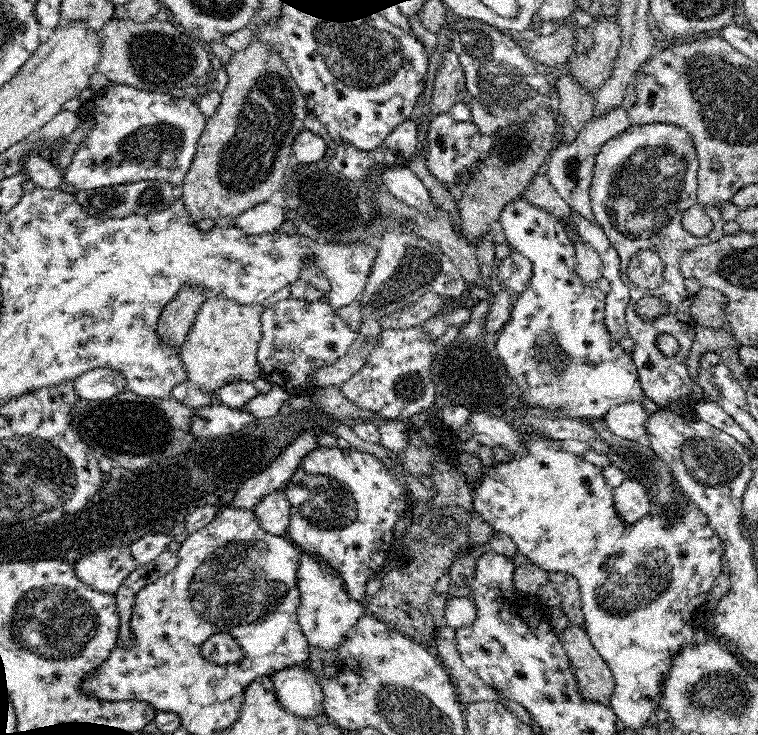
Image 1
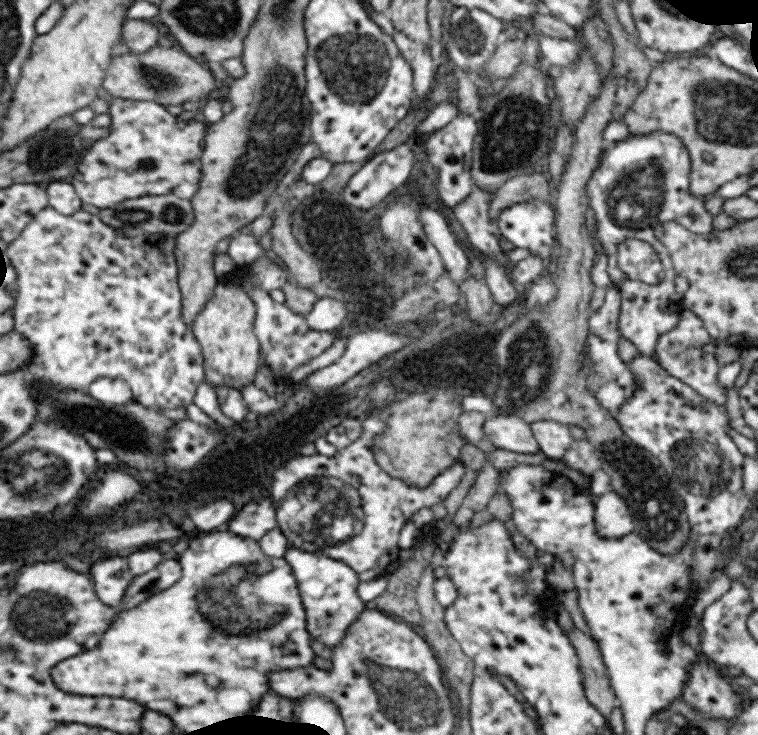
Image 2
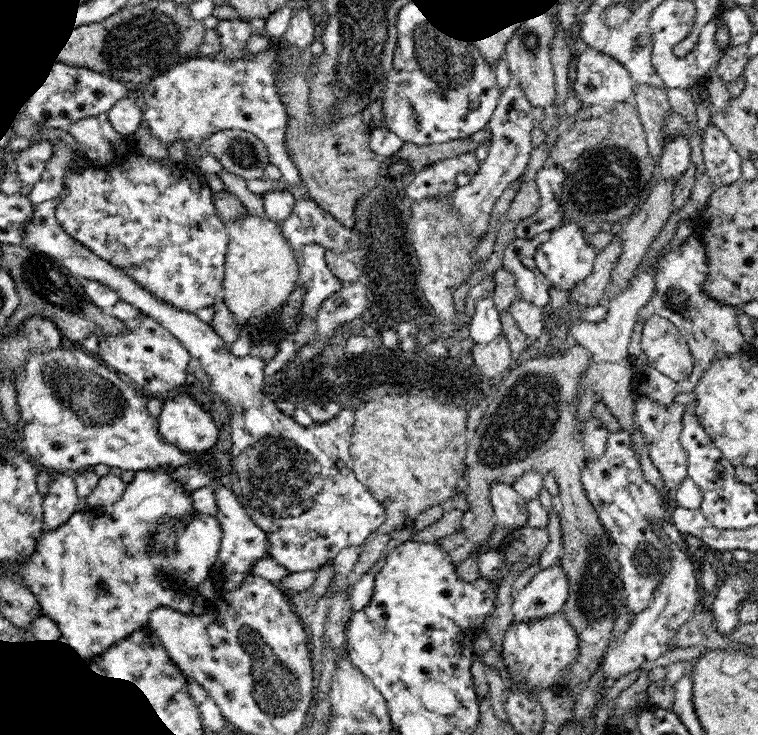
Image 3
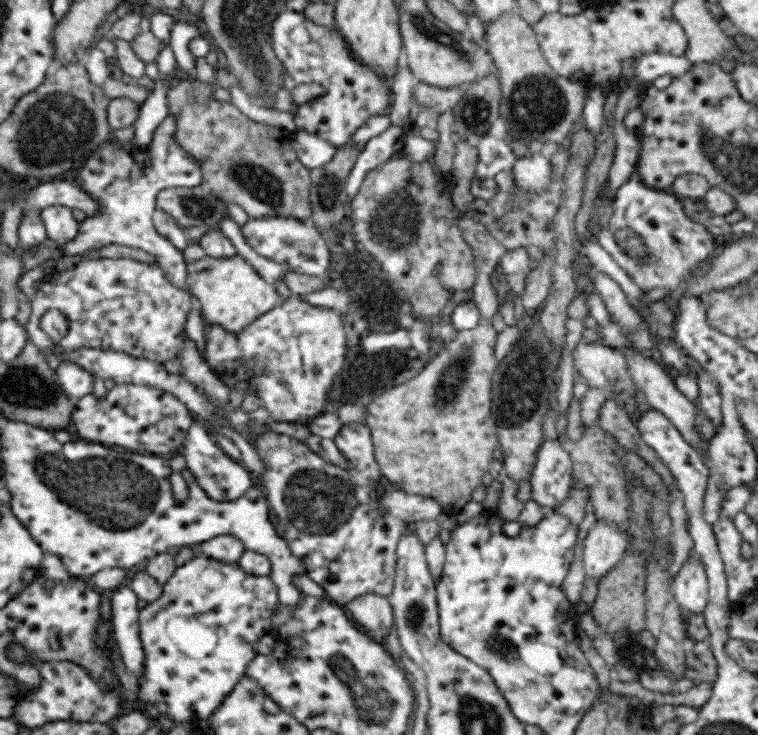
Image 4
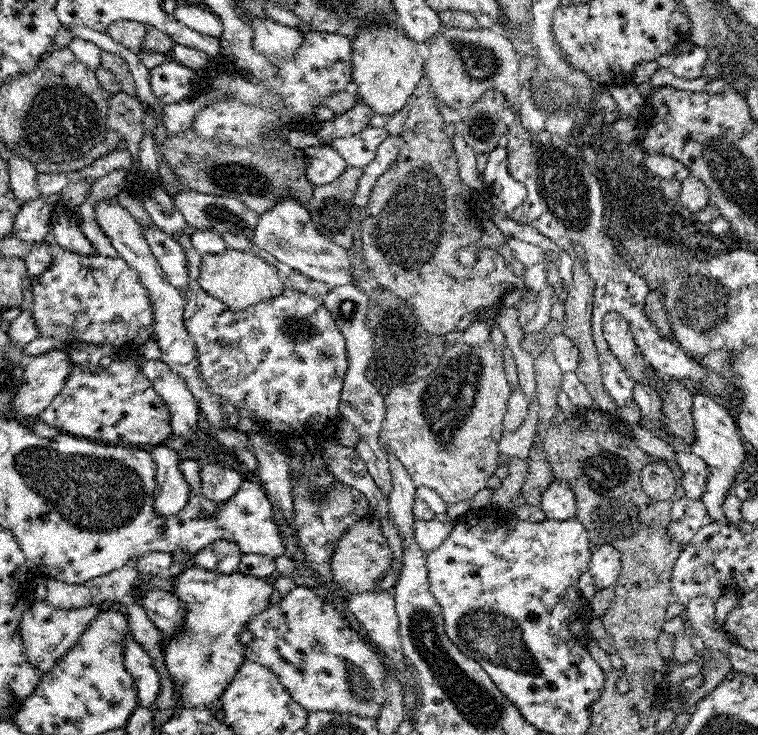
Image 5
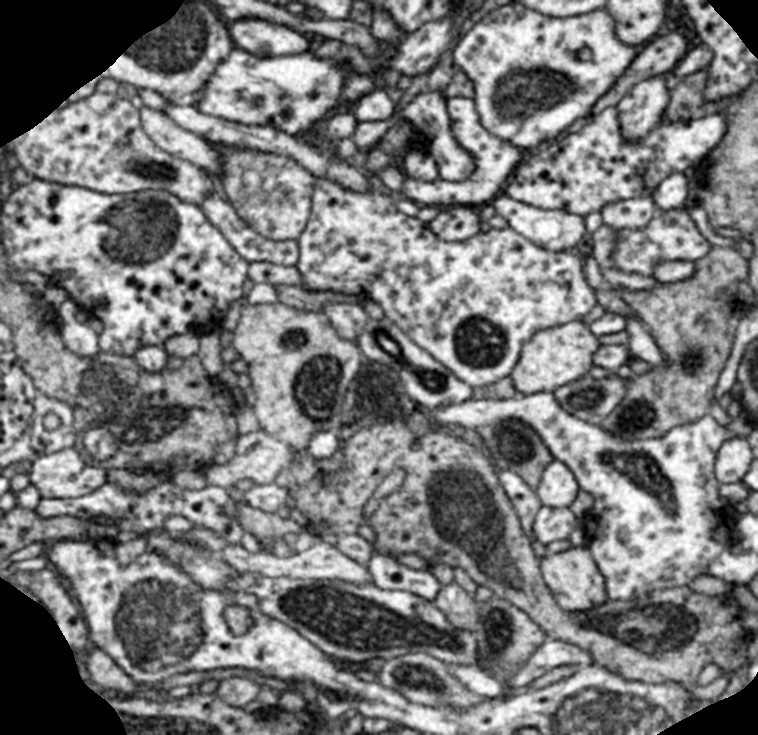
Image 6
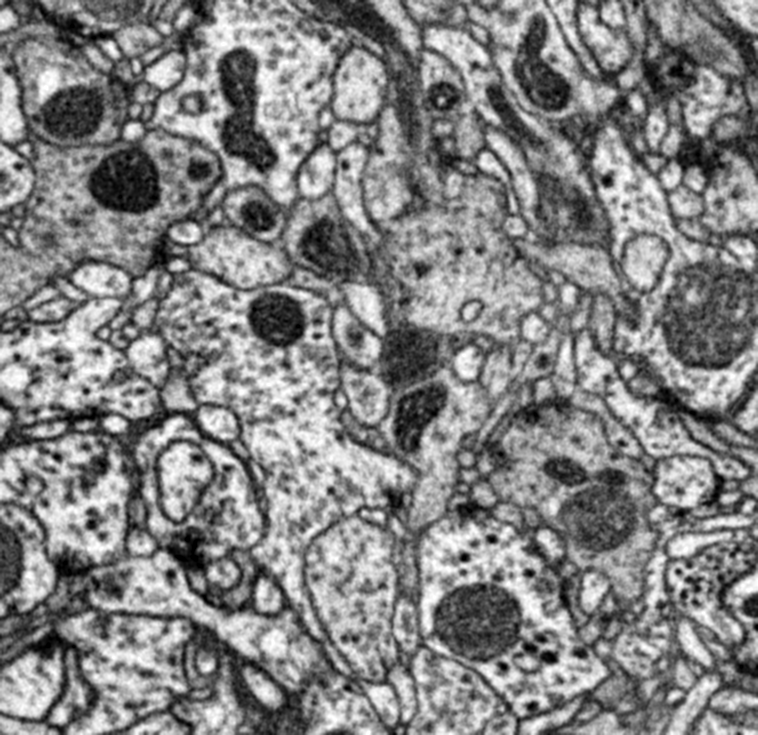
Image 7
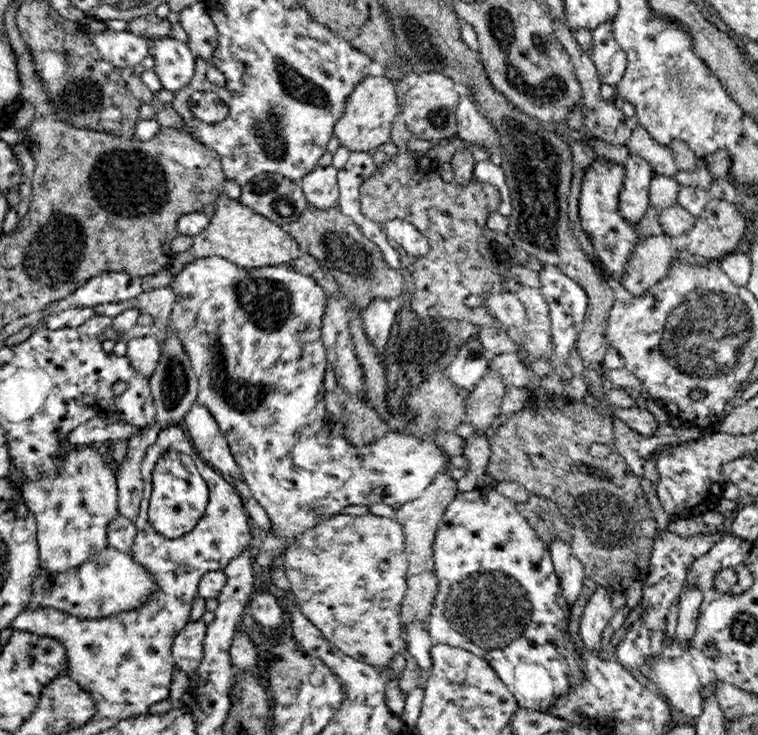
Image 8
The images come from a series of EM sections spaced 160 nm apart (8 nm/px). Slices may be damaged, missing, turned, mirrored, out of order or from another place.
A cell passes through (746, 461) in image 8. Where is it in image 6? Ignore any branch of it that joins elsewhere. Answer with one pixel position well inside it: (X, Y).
(211, 507)

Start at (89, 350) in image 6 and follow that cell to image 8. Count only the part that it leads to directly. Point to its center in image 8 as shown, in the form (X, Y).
(599, 610)

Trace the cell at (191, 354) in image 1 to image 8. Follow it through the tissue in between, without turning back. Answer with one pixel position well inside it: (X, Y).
(236, 232)

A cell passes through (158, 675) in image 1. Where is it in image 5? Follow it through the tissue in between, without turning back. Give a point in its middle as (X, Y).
(204, 660)

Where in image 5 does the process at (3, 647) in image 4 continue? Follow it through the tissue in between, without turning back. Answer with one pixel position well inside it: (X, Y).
(47, 634)

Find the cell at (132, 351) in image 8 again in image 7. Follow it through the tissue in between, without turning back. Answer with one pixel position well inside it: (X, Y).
(147, 353)

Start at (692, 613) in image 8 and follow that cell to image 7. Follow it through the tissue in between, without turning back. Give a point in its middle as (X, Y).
(689, 638)

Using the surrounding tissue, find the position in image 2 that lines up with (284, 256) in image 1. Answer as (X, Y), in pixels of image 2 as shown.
(278, 270)

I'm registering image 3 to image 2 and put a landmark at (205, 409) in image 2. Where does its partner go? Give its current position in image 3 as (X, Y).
(202, 342)

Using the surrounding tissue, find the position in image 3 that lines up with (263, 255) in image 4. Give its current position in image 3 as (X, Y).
(306, 223)

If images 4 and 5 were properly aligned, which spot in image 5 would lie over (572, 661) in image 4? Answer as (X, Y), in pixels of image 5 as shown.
(579, 660)

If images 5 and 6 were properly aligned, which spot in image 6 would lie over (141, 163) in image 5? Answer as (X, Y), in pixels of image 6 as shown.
(695, 377)

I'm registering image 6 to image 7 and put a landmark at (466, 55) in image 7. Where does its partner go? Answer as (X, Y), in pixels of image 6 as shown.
(499, 658)

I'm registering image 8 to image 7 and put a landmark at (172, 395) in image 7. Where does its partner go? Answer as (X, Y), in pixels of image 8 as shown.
(173, 408)

